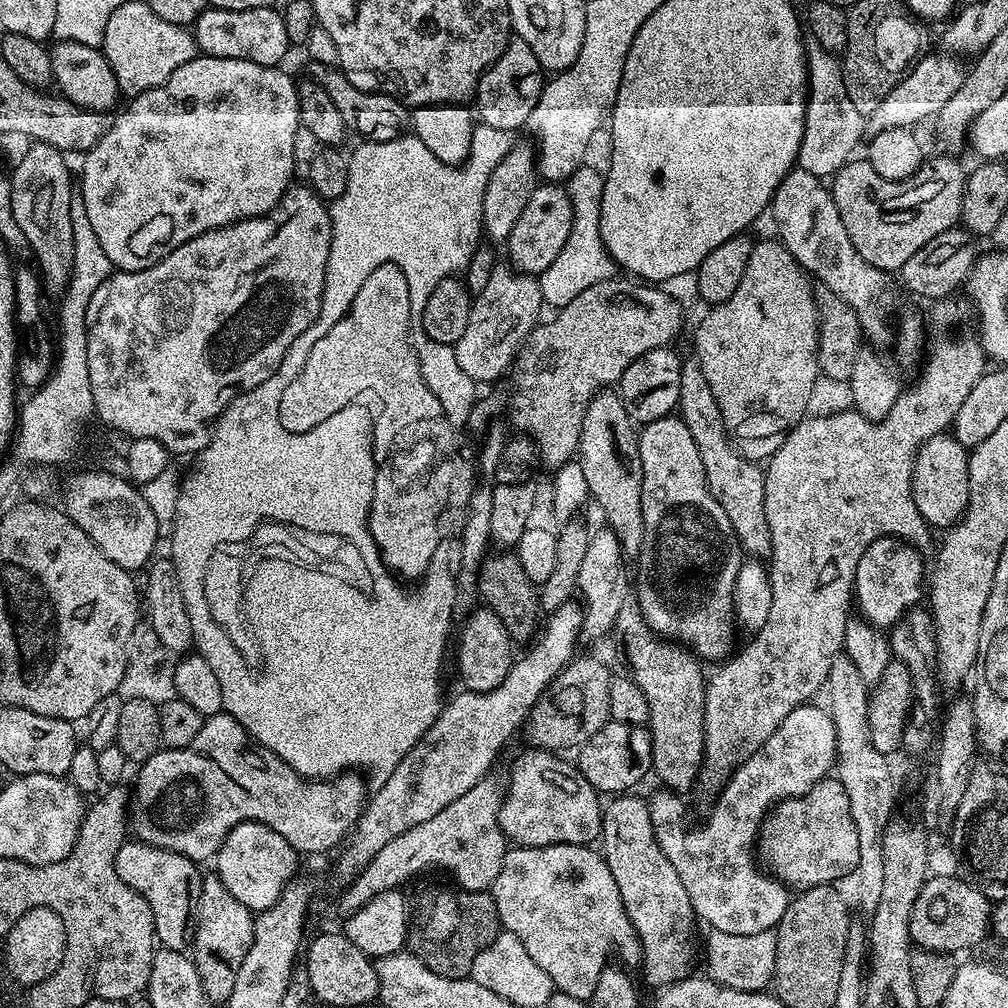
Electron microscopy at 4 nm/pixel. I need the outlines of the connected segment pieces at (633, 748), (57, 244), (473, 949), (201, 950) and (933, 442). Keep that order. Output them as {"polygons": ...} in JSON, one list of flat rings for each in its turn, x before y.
{"polygons":[[[609,719,594,738,580,745,575,756,576,767,597,793,628,794,644,775,647,777,652,771,652,738,647,727]],[[34,142,26,158,10,172,12,189,10,190,10,202,13,206,14,219,18,222,19,229,25,235,31,254,36,255,34,261,38,269,40,287,55,298,63,297,68,289,68,283,72,277,74,266,74,226,70,226,70,202,74,191,74,172,68,169,65,153,59,152,54,146]],[[424,888,416,901,411,901,406,948,434,974,463,980,471,977,474,958,494,942,502,925,491,891,465,892,452,888]],[[215,874,205,875,200,882,200,897,198,898,198,918,196,919,196,937,192,940,190,955,198,970,198,978,202,978,202,990,206,990,206,998,214,1006,223,1006,234,990,234,981,238,978,238,969,246,959,246,953,254,942,254,914,226,886,222,886,222,878]],[[941,434,925,442,916,453,914,470,912,471,912,497,914,506,918,506,918,514,933,529,947,530,960,521,970,494,968,481,969,449,962,447,951,434]]]}

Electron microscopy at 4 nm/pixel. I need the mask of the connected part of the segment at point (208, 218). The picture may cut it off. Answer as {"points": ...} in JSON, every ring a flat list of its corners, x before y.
{"points":[[198,54,190,62,186,62,186,66,178,66,178,70,174,70,174,74,170,74,170,78,162,86,154,86,154,90,146,90,142,94,131,97,127,101,128,105,121,110,115,117,111,117,106,134,102,134,102,138,91,148,90,151,83,153,84,173,78,176,78,191,85,200,86,215,90,218,90,227,94,230,94,234,98,237,98,242,102,245,102,250,106,250,106,258,110,258,113,269,122,272,137,272,138,270,146,270,150,266,154,266,159,260,165,260,174,250,178,250,178,246,182,246,186,242,190,242,190,238,198,238,202,234,206,234,215,228,225,228,231,224,236,224,239,220,249,220,255,216,264,216,268,212,273,212,280,205,282,194,287,188,293,187,294,179,292,175,296,172,296,135,302,132,300,123,300,94,298,91,297,81,292,81,290,77,284,73,283,67,277,66,258,66,258,62,246,62,238,58,218,58,217,56,205,56]]}

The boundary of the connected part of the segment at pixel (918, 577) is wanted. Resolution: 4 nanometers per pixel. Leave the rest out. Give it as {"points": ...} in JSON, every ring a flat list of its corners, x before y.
{"points":[[883,536,870,546,864,548,862,558,856,563,856,583,854,585,854,604,860,607,859,615,869,624,881,630,891,629,907,612,921,603,920,595,926,592,926,564,920,558,919,552,905,540,898,540,895,536]]}

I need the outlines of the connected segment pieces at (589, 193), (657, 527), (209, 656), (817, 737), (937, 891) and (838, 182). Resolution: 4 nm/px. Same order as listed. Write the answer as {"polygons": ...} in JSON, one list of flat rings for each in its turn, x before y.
{"polygons":[[[588,166,578,169,565,186,568,197,571,200,571,209,574,212,574,220,571,222,570,235,566,238,566,245,554,262,539,276,540,289,545,305,552,310,559,310,574,302,586,286,597,285,603,280,615,277,618,265,604,249,600,236,601,198,604,189,604,179,601,171]],[[679,415,663,416,643,425,639,429,636,445,640,451,642,474,644,541,638,557,640,565,636,572,634,568,635,607,639,608,657,637,679,642,701,661,723,661,733,651,734,593,742,563,742,549,732,533,726,510,722,510,710,494,698,446,694,446,694,438,690,438,690,430,686,430]],[[477,123,470,154,462,164,438,162,438,158,434,158,434,154,430,154,430,150,422,146,415,134,405,134,390,142,364,140,350,152,346,190,342,198,331,201,330,204,332,241,326,262,324,293,318,318,306,331,298,334,298,338,294,338,294,342,286,350,286,358,282,358,278,370,274,370,274,374,270,374,266,382,233,398,228,409,216,421,207,446,195,453,193,460,196,461,193,462,192,469,183,473,180,482,177,514,170,535,170,559,182,586,182,598,186,598,186,614,190,614,190,626,194,630,192,642,195,651,206,660,218,678,222,688,223,711,231,714,261,748,278,754,282,762,286,762,299,776,309,780,327,780,339,776,341,772,368,768,366,776,371,787,381,788,386,778,394,774,394,766,398,766,398,762,402,762,402,758,406,758,406,754,424,737,426,730,434,726,442,707,440,675,444,672,444,651,448,648,448,631,452,628,452,607,458,604,458,580,453,569,452,572,448,569,447,554,444,550,438,550,432,555,432,561,424,571,422,583,419,585,421,588,408,596,407,590,403,588,405,585,398,582,392,569,380,557,380,548,368,532,368,512,372,508,372,485,376,479,378,460,372,447,372,420,366,409,349,406,330,414,330,418,326,418,326,422,318,426,307,430,293,430,282,426,278,402,282,402,286,386,290,386,290,382,298,378,298,370,302,370,306,362,308,348,314,346,314,342,318,342,318,338,322,338,326,330,333,328,348,313,354,302,354,294,362,290,362,282,366,282,366,278,370,278,370,274,374,274,378,266,393,264,401,268,406,274,412,299,416,302,428,300,438,282,455,277,467,268,474,250,482,244,482,198,486,194,488,179,498,162,506,158,513,143,513,133,494,130,494,126]],[[809,702,790,710,790,714,782,718,778,730,774,730,774,734,766,738,764,745,733,770,732,775,719,789,720,797,708,816,708,824,702,825,701,828,688,828,687,822,684,821,684,804,680,801,683,799,677,793,659,790,660,792,654,793,652,797,647,797,654,838,657,839,663,854,677,870,678,878,682,880,686,894,690,896,697,921,704,923,705,920,709,924,709,929,743,936,762,934,773,931,782,914,786,914,786,906,790,899,789,889,775,876,762,870,754,855,754,845,757,843,765,816,776,805,789,800,791,796,805,796,816,783,833,771,836,763,834,722,823,707,815,708,814,705,815,703]],[[933,875,928,879,910,910,910,938,913,945,927,952,957,954,963,948,974,947,990,932,993,901,986,899,973,884,952,876]],[[939,154,925,159,920,169,909,180,887,180,870,166,866,158,852,158,841,166,830,180,830,191,838,206,838,214,842,218,842,226,846,226,846,234,850,234,850,242,854,242,854,250,870,266,882,270,886,274,899,273,900,268,913,254,918,254,930,238,938,238,946,230,957,227,964,201,964,185,966,168,959,164,959,159,948,154]]]}

